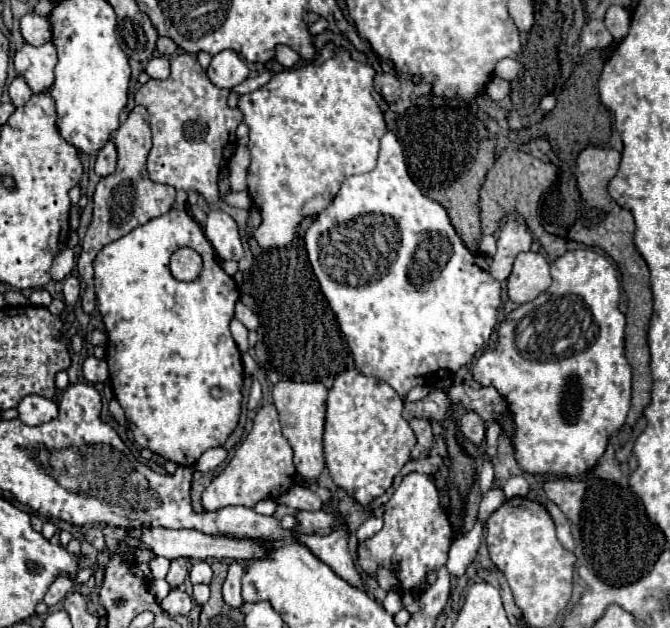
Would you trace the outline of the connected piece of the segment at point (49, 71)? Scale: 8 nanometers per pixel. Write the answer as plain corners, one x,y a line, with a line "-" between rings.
52,43
42,47
24,45
14,55
14,67
18,75
28,83
32,93
48,93
54,83
54,67
56,67
56,49

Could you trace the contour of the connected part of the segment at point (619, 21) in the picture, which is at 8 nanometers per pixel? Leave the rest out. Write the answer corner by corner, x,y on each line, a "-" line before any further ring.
612,5
608,11
606,11
606,17
604,17
604,25
606,29
612,33
612,37
616,41
622,41
630,29
630,13
624,9
624,7
618,7
618,5

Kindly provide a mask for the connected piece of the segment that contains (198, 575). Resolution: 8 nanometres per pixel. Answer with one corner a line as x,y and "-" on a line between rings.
194,561
192,569
190,569
190,581
192,583
206,583
210,585
212,581
212,569
206,561

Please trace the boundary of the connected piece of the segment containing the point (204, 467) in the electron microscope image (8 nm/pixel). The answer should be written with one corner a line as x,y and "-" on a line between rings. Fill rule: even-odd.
214,447
214,449
208,449
208,451
196,461
194,467
196,467
198,471
206,473
206,471
216,469
224,459
226,459
226,449
224,449
224,447

